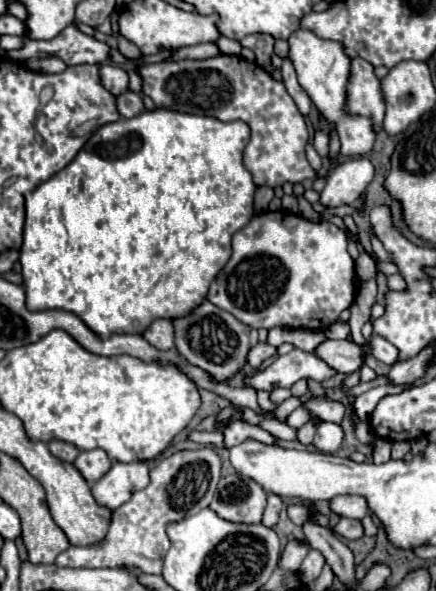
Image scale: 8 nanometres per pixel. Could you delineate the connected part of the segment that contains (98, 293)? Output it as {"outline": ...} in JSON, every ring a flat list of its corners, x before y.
{"outline":[[153,109,145,111,133,119,119,119,115,123,107,123,97,129,85,147,77,153,77,157,51,179,35,187,29,195,25,195,25,229,23,229,23,247,21,247,21,275,23,287,27,295,27,307,31,311,39,309,63,309,71,311,83,319,83,323,101,339,107,339,113,333,137,333,143,335,149,323,157,319,179,319,181,315,189,315,193,307,199,307,207,297,209,285,215,275,225,267,231,255,231,237,235,231,243,229,253,217,253,193,255,183,251,181,251,173,245,169,241,155,249,141,249,127,243,121,221,123,213,117,203,115,187,115,169,109]]}

